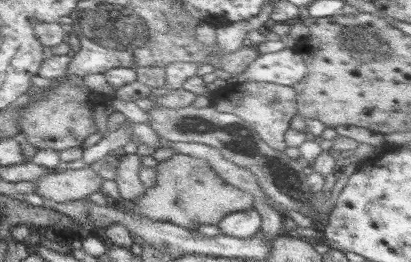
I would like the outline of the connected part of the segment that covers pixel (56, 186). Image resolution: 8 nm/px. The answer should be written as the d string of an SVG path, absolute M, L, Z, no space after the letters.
M88 166L63 169L63 171L55 171L43 176L39 180L33 180L36 194L55 203L63 204L100 192L103 181L97 172L93 172Z

